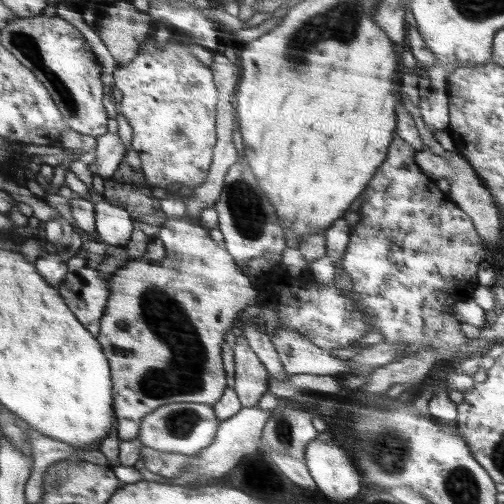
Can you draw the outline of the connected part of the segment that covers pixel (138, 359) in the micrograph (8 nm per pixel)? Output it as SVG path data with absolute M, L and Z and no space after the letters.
M186 218L167 219L160 230L160 238L164 244L165 256L160 261L151 261L140 258L140 260L129 260L124 266L115 270L108 276L110 294L107 298L106 310L101 319L100 332L95 338L100 338L104 342L104 350L108 350L108 358L112 358L112 378L116 378L116 418L117 431L120 442L132 441L139 436L139 428L143 418L160 406L174 403L198 403L214 405L220 400L223 393L226 392L226 372L222 366L222 344L226 336L226 328L230 330L234 320L242 310L249 306L255 306L257 303L256 290L252 288L250 280L246 274L240 274L240 266L232 258L232 255L220 244L216 244L208 230L202 228L202 225L196 226Z

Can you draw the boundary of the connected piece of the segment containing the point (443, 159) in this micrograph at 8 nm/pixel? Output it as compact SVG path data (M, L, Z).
M456 149L454 151L446 150L442 156L434 154L434 158L430 158L430 160L432 160L432 174L436 178L448 178L450 183L449 197L452 198L452 202L463 207L463 211L468 214L472 222L475 222L479 237L488 243L489 253L492 252L496 240L500 238L500 224L498 224L500 207L496 204L488 187L476 174L472 165Z

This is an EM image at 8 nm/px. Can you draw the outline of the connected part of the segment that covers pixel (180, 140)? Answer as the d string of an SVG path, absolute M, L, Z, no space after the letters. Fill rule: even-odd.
M154 36L141 44L132 62L119 64L114 71L114 88L117 92L116 110L124 115L133 130L130 149L136 150L141 160L141 171L153 187L166 188L174 182L186 186L199 187L207 180L212 158L212 146L217 144L214 132L214 116L218 113L219 91L212 82L212 72L208 66L200 64L186 48L186 44L172 38L164 49L156 47Z

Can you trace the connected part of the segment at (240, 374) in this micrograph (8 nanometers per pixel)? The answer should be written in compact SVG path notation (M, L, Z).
M243 336L236 338L232 350L236 368L236 384L233 389L243 407L254 408L268 391L271 374Z

